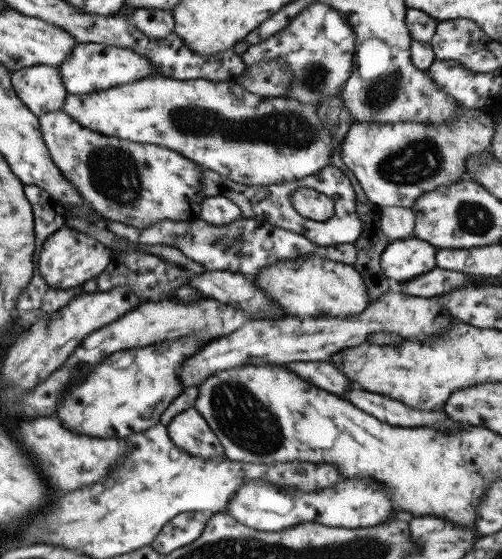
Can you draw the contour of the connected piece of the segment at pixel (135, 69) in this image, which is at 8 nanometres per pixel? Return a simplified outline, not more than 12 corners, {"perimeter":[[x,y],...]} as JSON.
{"perimeter":[[76,43],[56,67],[68,94],[159,75],[130,49]]}

